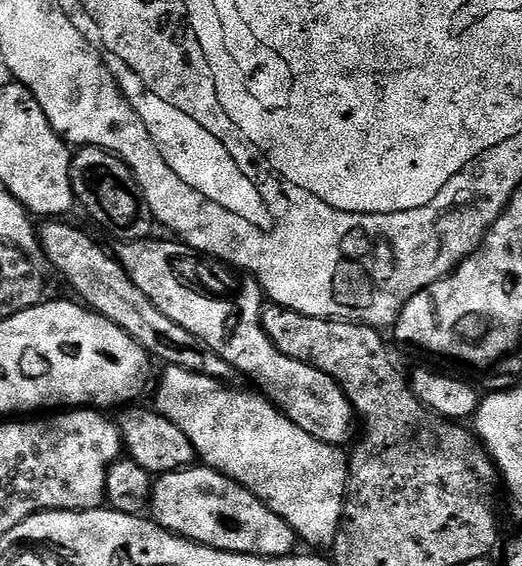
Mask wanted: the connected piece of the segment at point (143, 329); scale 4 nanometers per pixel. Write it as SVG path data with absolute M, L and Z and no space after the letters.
M48 220L43 223L38 230L38 246L48 257L48 262L64 277L64 282L73 290L75 297L90 310L95 310L97 314L106 316L122 332L126 332L153 359L164 362L165 367L177 366L186 372L194 372L202 376L217 378L219 382L225 384L236 384L232 382L241 381L242 375L214 348L210 348L198 336L186 332L170 316L162 316L158 308L154 308L154 300L130 280L130 276L122 267L120 262L111 253L108 254L87 234L84 230L79 230L76 226L71 226L68 220Z

